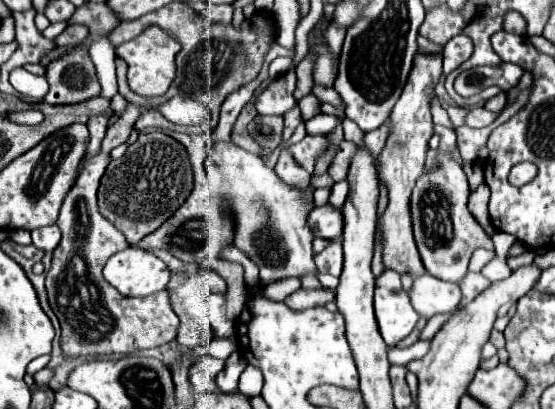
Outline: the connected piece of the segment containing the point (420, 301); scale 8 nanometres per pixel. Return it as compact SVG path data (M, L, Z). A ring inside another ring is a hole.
M424 273L414 279L408 297L412 307L426 319L430 319L436 313L456 309L462 299L460 287L456 283L446 283L442 279L432 277L430 273Z

